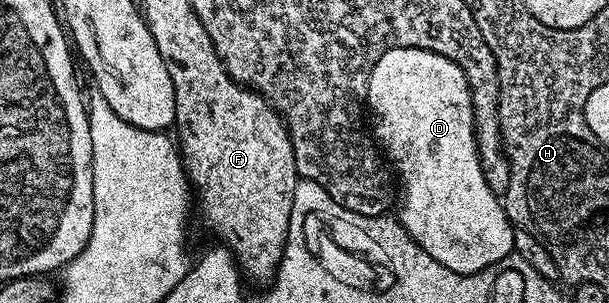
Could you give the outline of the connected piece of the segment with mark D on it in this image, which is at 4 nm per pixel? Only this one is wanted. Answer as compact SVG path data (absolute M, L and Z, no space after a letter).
M393 46L376 59L368 79L366 108L377 145L390 161L399 183L400 180L404 183L398 211L400 225L407 230L410 238L414 238L414 242L418 242L423 252L434 258L434 262L442 262L446 270L465 276L492 268L494 262L513 255L514 225L504 213L501 197L490 190L486 174L482 174L472 91L466 82L466 74L449 56L431 47L423 47Z

